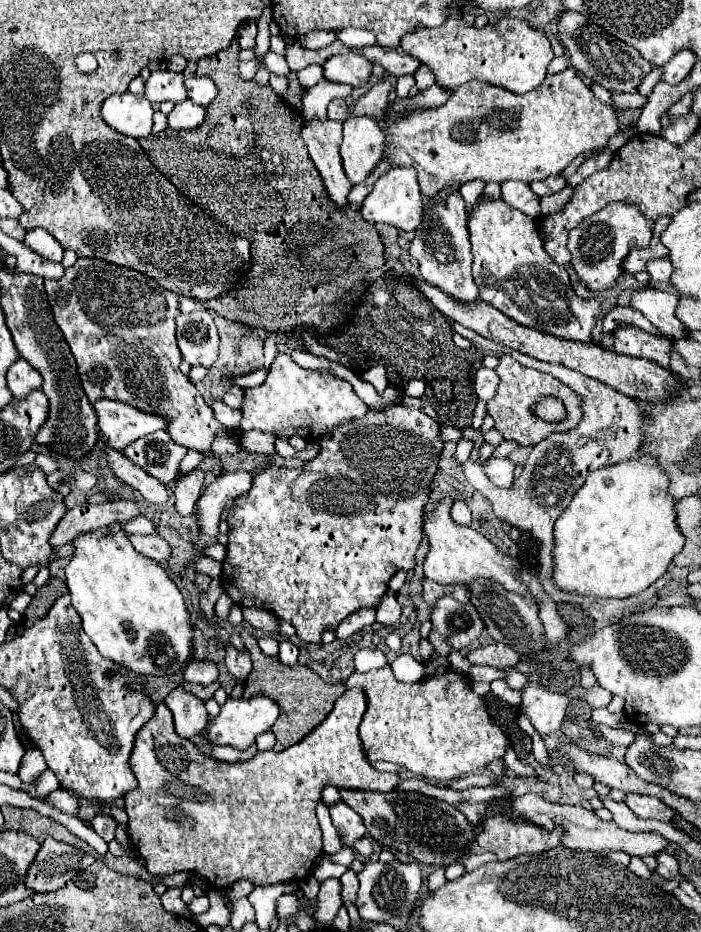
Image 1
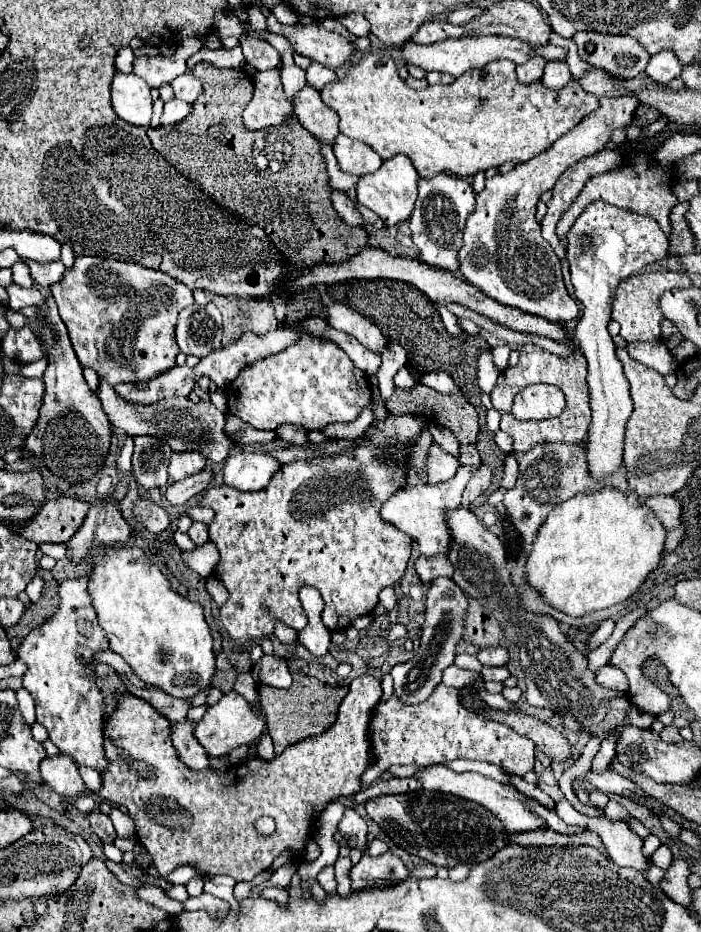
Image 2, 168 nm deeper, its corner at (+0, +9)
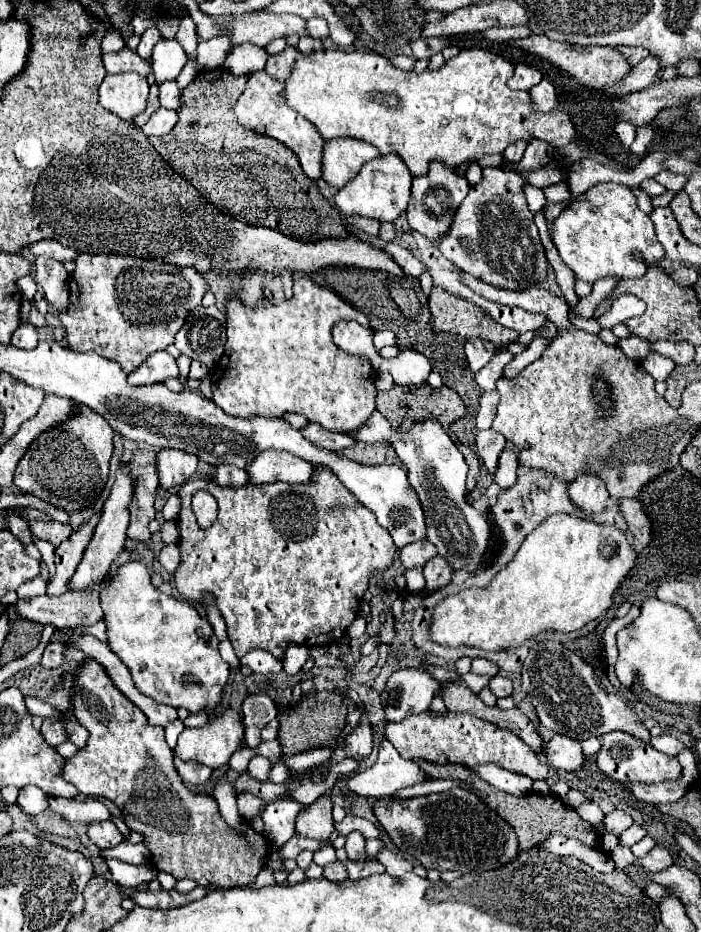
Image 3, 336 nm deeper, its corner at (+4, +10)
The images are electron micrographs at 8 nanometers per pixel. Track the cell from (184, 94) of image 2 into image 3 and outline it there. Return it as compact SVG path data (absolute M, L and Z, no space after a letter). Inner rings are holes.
M175 80L163 82L159 86L159 102L161 102L161 106L173 108L173 110L177 110L181 106L181 90Z

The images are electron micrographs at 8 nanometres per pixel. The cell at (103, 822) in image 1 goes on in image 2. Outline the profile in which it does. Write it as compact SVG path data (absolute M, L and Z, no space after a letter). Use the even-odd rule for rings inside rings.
M93 811L93 813L89 813L89 819L91 819L91 829L99 837L99 841L113 843L117 839L117 833L115 833L115 827L113 827L109 815L103 815L101 811Z

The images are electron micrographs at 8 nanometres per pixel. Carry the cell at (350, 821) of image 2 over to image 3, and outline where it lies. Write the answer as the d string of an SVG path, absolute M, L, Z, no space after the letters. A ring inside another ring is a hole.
M359 832L347 834L345 850L347 850L349 860L367 860L367 854L365 854L365 838Z

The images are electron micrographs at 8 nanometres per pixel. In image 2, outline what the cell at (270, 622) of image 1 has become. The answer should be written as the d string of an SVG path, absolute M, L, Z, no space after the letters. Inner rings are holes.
M277 623L277 629L273 633L281 643L295 643L297 641L297 631L287 627L285 623Z

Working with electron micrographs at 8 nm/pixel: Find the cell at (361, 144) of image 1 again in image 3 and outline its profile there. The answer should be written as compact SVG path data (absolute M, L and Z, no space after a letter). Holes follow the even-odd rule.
M337 138L325 142L323 178L327 184L343 188L365 162L377 158L379 152L357 138Z

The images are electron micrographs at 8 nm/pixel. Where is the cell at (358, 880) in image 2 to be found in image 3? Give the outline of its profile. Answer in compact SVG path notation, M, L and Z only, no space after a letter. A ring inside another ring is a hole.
M361 860L361 862L347 862L347 874L351 880L359 880L359 878L365 878L369 876L369 862L367 860Z

